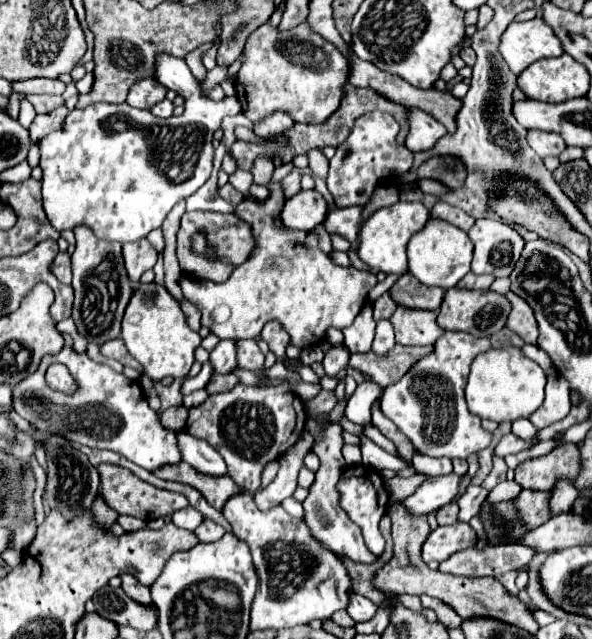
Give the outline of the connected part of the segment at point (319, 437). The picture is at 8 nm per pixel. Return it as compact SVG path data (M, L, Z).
M329 424L327 428L311 428L311 434L315 436L315 444L313 444L313 452L317 454L317 458L321 460L321 468L315 474L315 482L309 488L309 496L303 500L303 510L305 510L305 522L309 526L309 530L313 532L313 536L317 536L325 546L329 546L333 552L361 562L361 564L373 564L377 562L379 556L371 554L361 538L361 530L357 524L353 524L349 520L349 516L343 512L343 508L339 506L339 494L337 494L337 482L341 478L341 472L345 468L345 460L341 454L341 426L337 424Z

